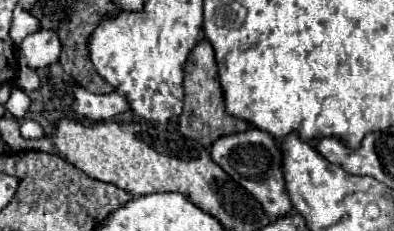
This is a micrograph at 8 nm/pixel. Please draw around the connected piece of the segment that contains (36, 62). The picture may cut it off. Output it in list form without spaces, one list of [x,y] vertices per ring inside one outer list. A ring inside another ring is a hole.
[[[36,31],[28,35],[18,47],[20,63],[32,69],[44,69],[58,63],[58,55],[60,55],[60,43],[54,31]]]

